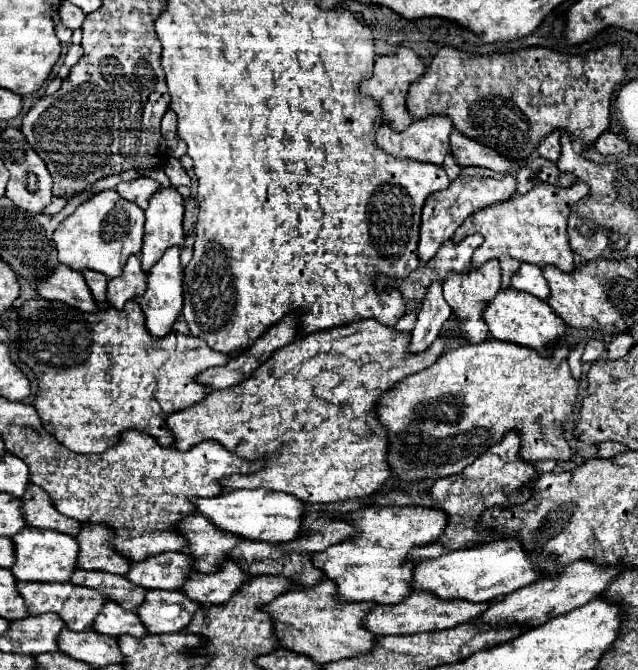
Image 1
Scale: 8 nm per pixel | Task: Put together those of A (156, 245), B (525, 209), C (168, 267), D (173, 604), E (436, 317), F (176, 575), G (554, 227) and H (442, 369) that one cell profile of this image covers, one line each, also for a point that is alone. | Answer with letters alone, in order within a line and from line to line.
A
B G
C
D
E
F
H

